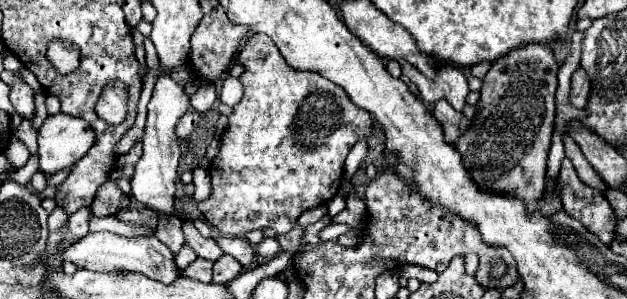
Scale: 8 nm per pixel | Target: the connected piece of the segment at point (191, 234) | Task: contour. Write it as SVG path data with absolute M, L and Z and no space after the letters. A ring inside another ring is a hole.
M190 222L184 224L184 236L186 236L186 244L190 244L200 258L206 258L206 260L216 262L222 256L222 250L218 248L218 244L212 238L204 238L194 228L194 224L190 224Z

